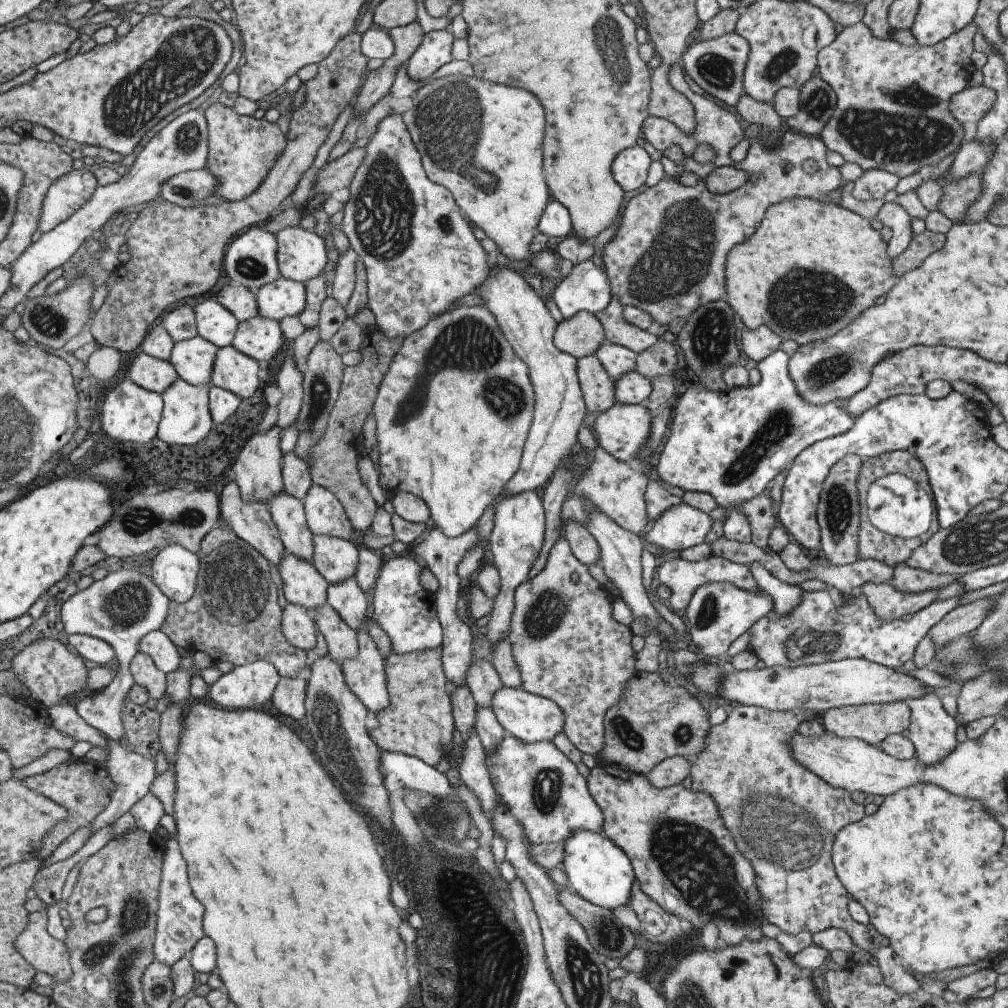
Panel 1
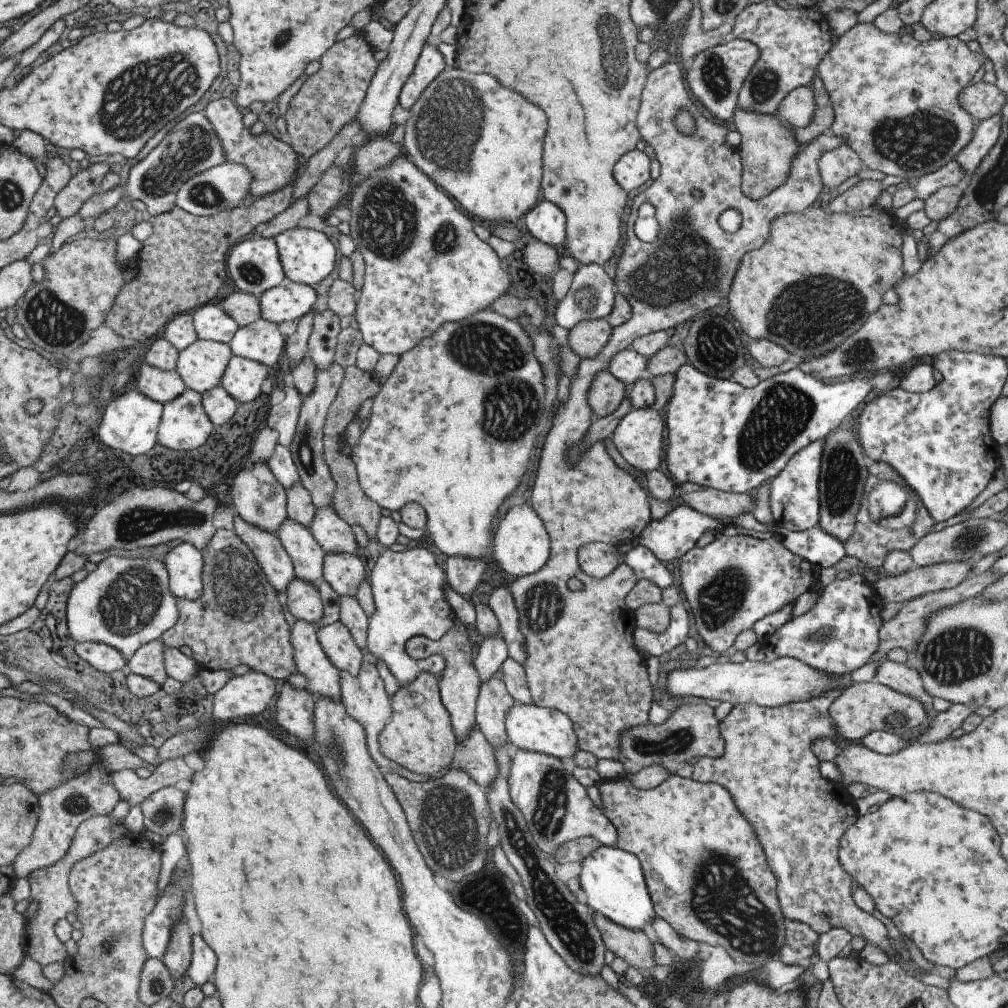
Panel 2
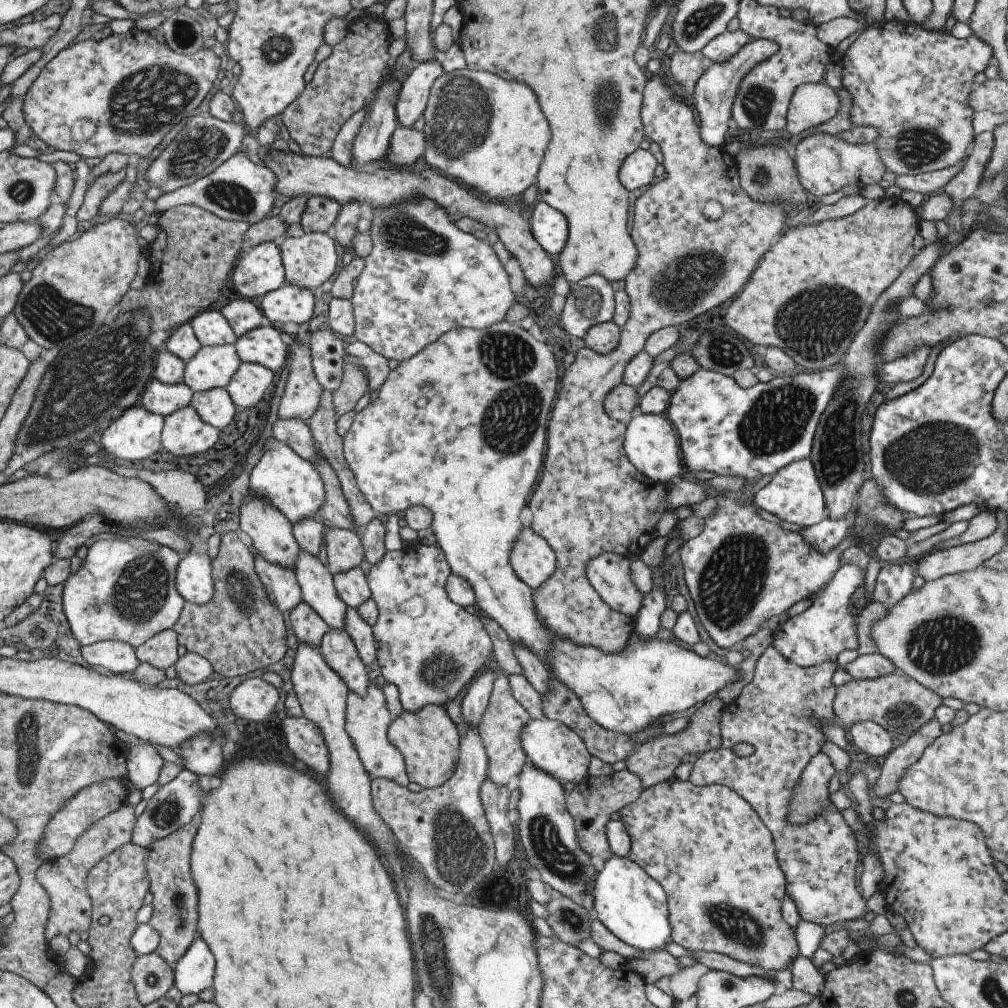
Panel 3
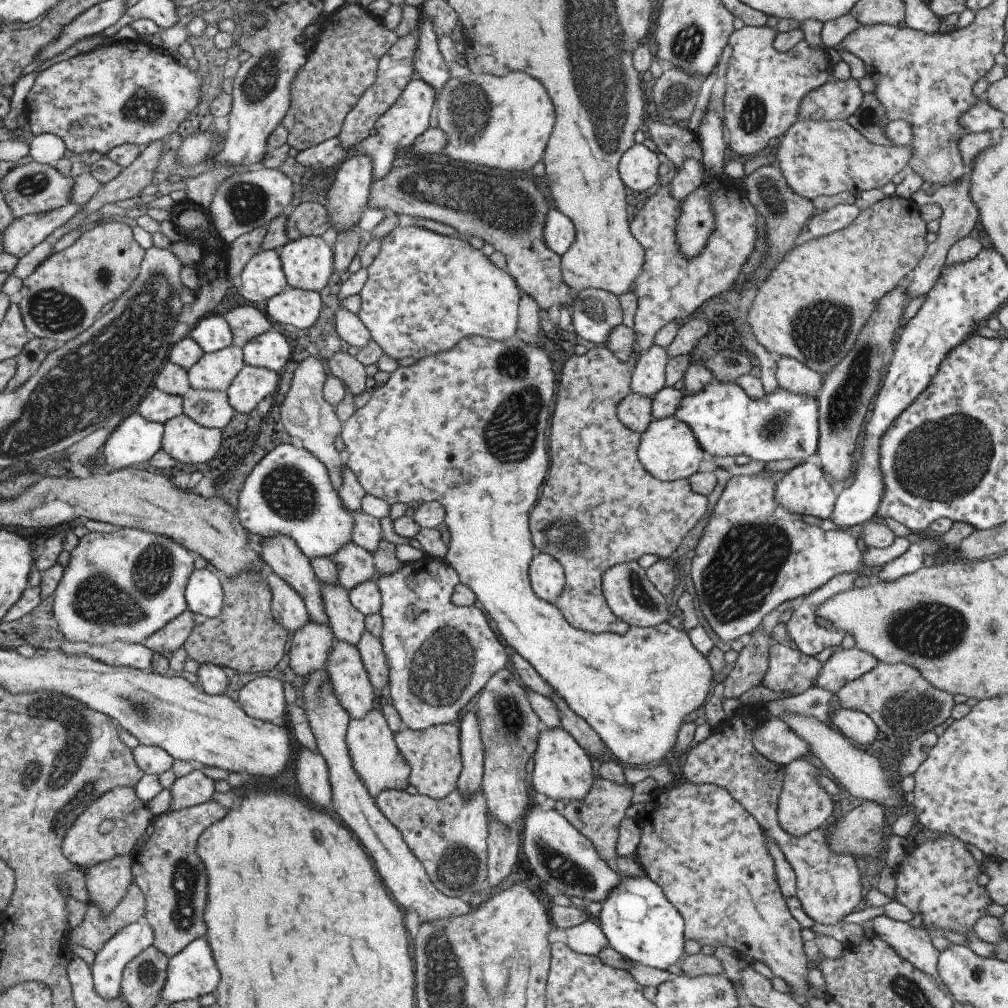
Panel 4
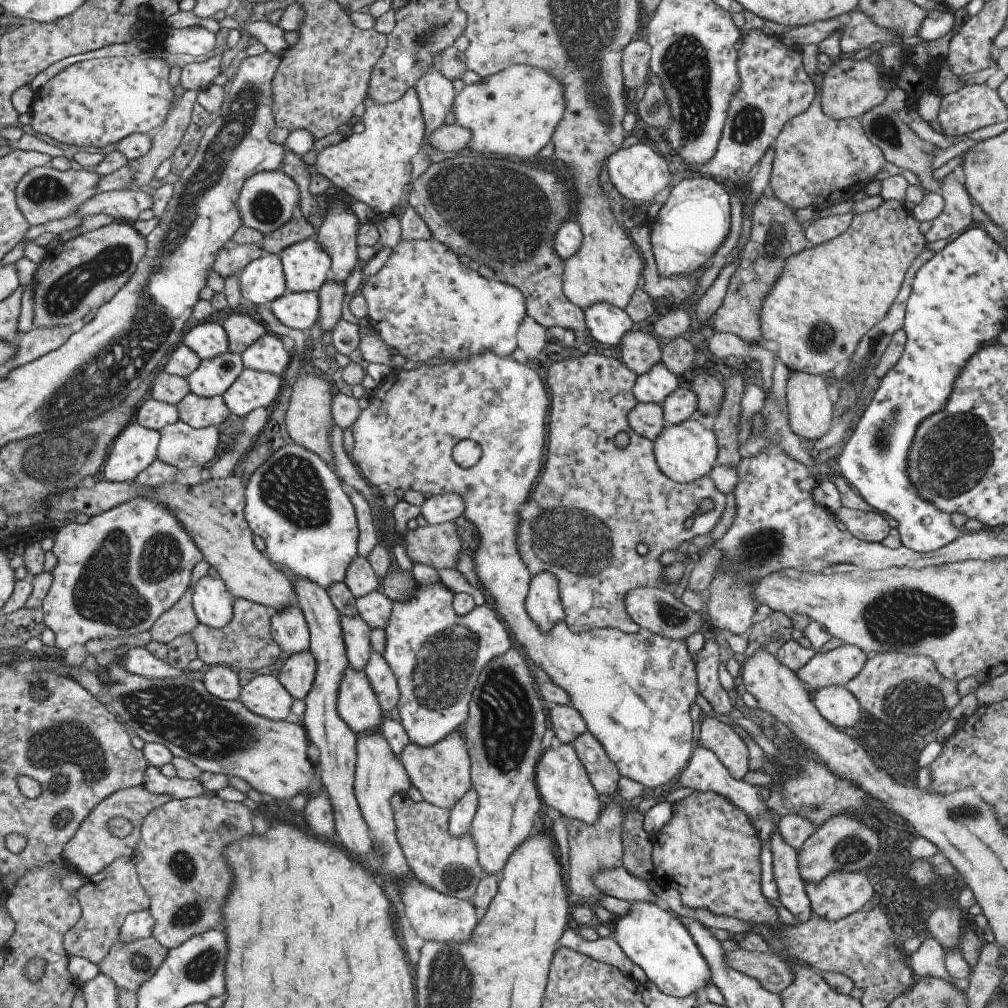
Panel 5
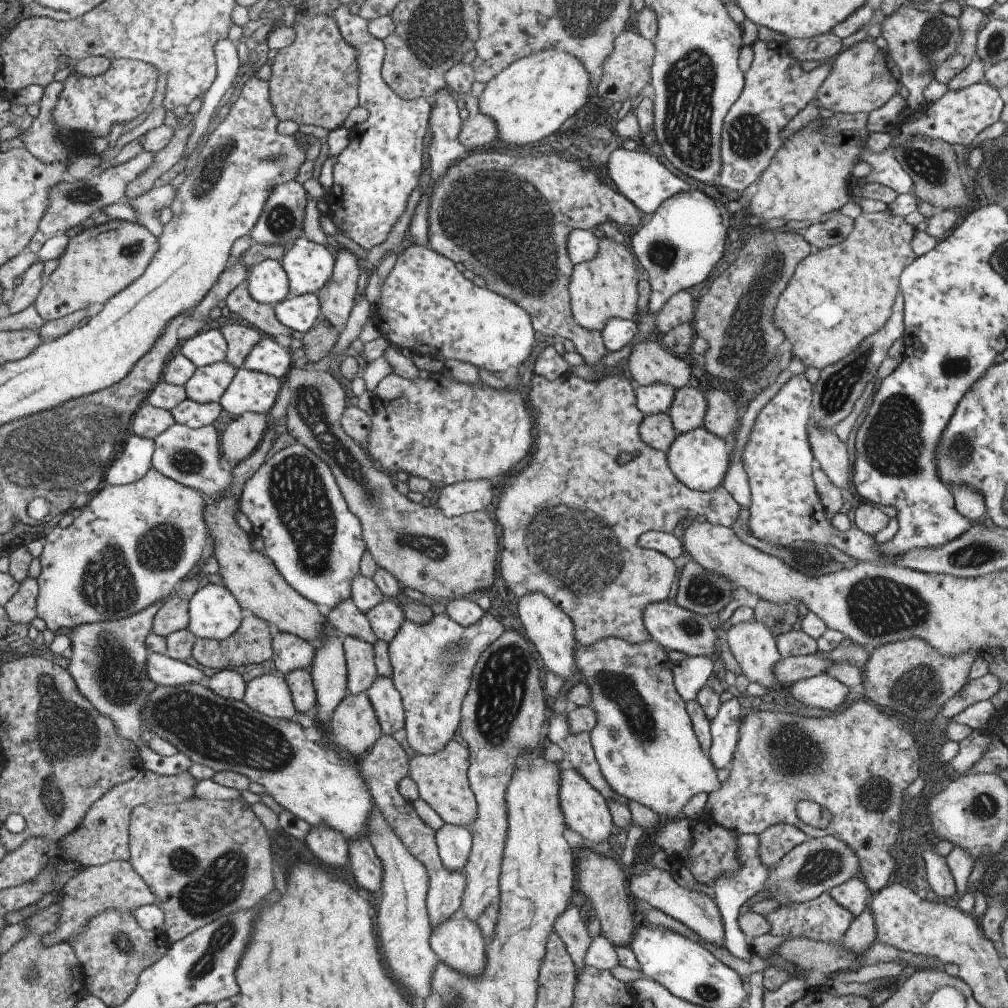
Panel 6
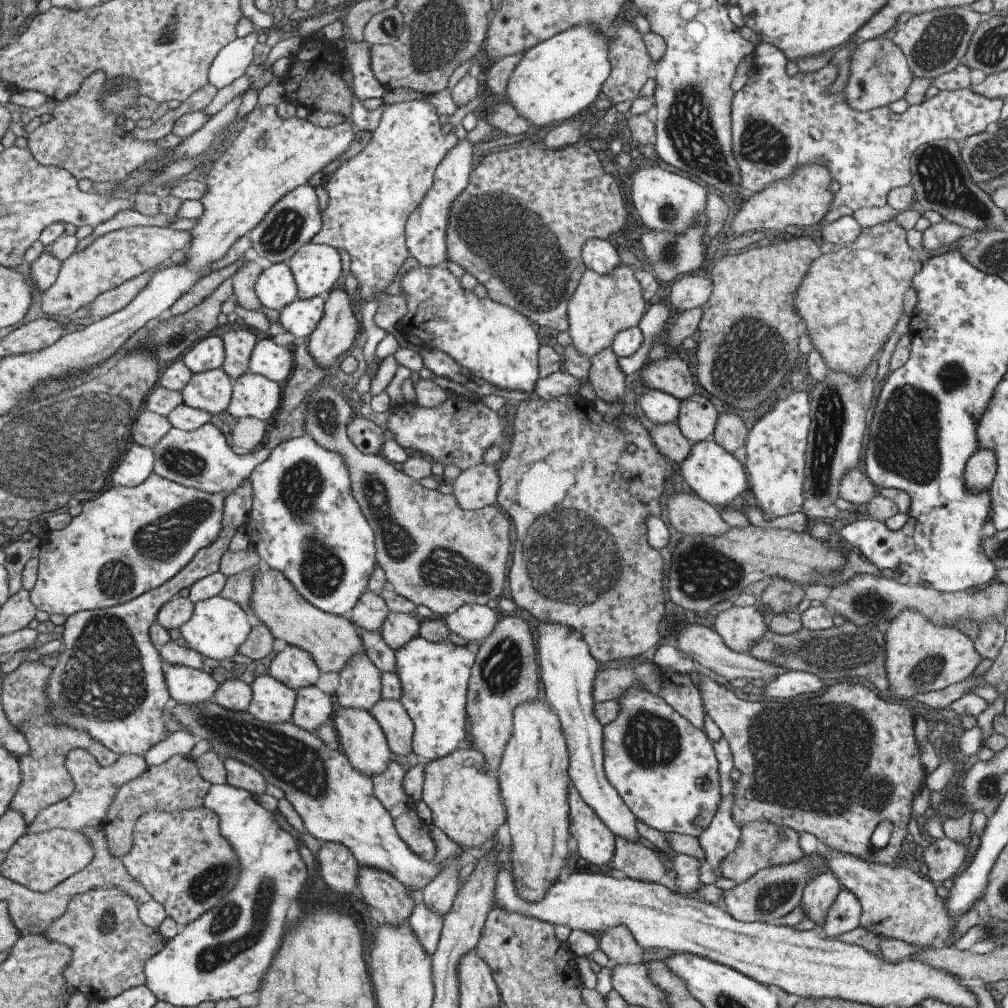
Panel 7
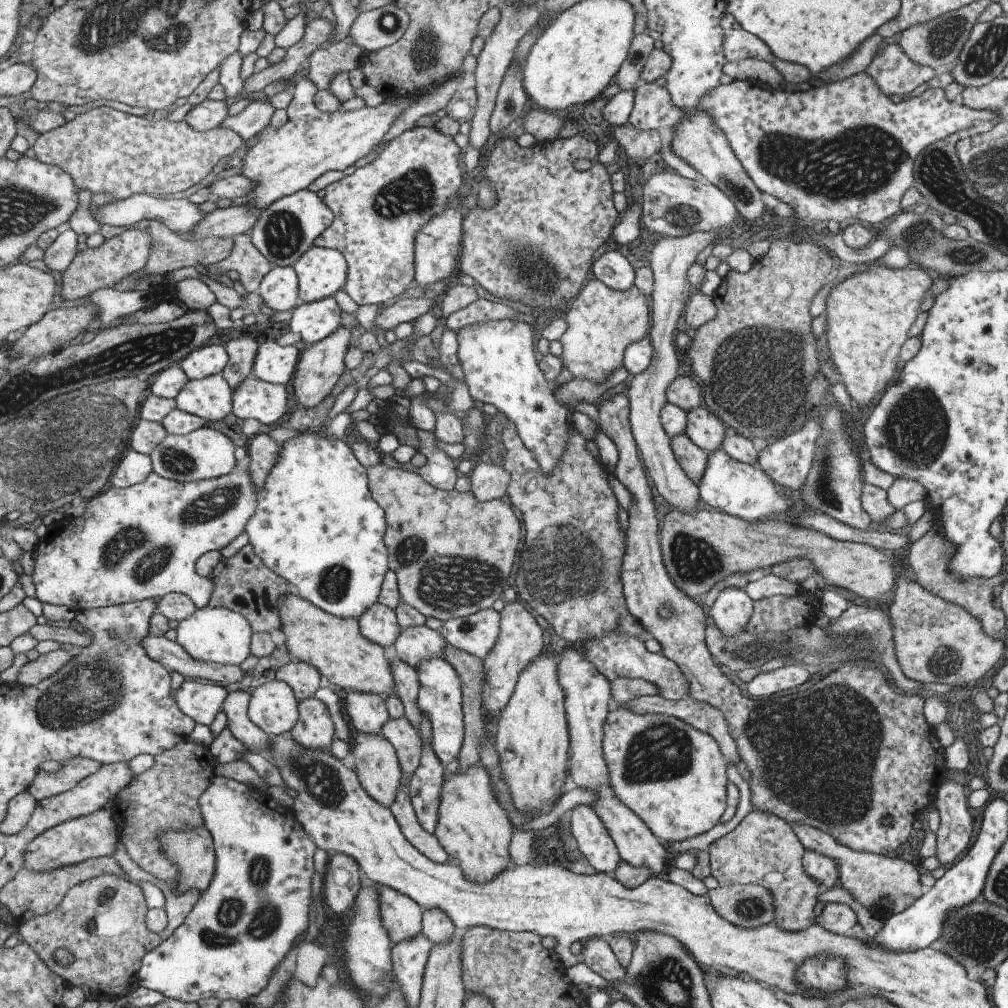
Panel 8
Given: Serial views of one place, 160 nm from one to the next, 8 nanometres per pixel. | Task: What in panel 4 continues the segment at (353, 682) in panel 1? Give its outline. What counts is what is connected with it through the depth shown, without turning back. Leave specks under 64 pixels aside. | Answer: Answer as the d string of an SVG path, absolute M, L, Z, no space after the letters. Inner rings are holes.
M371 708L361 720L349 719L344 740L349 760L351 760L351 768L353 768L355 776L363 784L367 794L373 800L383 790L406 790L410 767L403 759L403 756L397 751L393 743L393 734L387 728L381 711L377 710L377 708Z

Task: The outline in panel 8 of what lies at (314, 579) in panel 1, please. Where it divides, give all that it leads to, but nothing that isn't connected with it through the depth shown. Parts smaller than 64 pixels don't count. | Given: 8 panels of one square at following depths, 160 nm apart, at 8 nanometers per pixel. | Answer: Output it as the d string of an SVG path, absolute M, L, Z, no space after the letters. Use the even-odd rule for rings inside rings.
M311 697L298 702L297 709L297 722L288 735L301 748L329 754L329 746L333 740L333 726L325 704Z

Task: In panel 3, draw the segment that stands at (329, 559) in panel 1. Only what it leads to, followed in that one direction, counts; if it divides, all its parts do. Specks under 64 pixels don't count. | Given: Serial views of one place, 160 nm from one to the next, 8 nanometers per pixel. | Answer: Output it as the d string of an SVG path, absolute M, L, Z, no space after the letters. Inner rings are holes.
M358 566L332 574L332 583L336 595L346 607L356 609L370 597L366 576Z

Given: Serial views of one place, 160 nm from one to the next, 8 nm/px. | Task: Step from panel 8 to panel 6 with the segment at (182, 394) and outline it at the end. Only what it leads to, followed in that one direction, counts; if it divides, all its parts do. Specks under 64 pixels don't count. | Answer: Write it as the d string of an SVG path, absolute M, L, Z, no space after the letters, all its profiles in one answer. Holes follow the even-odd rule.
M226 360L197 367L183 386L186 399L197 404L219 402L235 372L235 368Z

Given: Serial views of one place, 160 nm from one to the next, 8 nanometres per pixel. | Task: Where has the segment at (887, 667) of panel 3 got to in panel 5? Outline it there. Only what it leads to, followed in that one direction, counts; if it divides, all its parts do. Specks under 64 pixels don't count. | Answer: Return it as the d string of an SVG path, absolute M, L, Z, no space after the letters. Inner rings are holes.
M853 645L838 646L829 652L814 652L809 662L797 670L796 677L809 692L823 686L844 686L857 676L867 656Z

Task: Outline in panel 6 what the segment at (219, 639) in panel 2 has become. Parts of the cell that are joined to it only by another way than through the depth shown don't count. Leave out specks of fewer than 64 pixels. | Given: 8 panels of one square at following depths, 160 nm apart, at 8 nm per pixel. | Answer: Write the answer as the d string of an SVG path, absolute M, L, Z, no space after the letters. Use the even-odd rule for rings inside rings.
M244 613L239 628L223 641L207 640L198 638L193 642L191 657L205 667L216 668L217 670L229 668L245 668L249 666L267 663L272 659L272 637L269 628L263 620L250 614Z

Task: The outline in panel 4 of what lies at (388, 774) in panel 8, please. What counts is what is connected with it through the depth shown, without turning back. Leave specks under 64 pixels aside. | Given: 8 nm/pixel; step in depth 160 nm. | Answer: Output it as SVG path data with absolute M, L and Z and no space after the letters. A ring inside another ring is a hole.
M335 640L327 654L324 670L331 692L351 720L361 720L373 708L373 688L356 646Z

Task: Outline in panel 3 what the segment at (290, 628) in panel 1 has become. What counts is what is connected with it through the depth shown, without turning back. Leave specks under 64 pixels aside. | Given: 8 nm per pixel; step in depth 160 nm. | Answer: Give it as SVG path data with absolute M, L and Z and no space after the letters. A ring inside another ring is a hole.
M298 642L295 651L288 683L293 692L296 694L302 715L319 727L320 734L323 735L328 750L329 768L327 772L327 786L331 792L333 802L337 804L337 808L341 808L341 812L349 818L353 818L353 822L359 828L365 828L367 834L371 834L371 838L377 842L383 851L381 856L388 860L389 866L393 866L395 870L404 869L403 863L405 854L401 852L397 840L395 840L390 828L380 819L380 816L372 807L370 795L370 781L366 770L363 768L362 762L359 760L357 751L347 736L344 729L344 714L346 709L346 698L348 688L343 679L332 669L320 655L318 647L312 647L306 642Z

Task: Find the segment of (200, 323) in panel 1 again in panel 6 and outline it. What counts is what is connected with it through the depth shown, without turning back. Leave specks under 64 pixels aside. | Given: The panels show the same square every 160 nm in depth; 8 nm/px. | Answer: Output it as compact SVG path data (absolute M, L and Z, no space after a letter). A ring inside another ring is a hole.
M220 330L199 332L179 343L175 351L183 354L196 368L226 360L226 343Z

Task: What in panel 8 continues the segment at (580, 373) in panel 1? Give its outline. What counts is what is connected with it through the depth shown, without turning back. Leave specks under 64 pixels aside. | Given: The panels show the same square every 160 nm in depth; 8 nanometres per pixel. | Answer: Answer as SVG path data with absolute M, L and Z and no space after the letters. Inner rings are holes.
M684 433L671 437L669 445L681 471L698 487L701 476L707 468L708 453L692 444L690 438L687 438Z

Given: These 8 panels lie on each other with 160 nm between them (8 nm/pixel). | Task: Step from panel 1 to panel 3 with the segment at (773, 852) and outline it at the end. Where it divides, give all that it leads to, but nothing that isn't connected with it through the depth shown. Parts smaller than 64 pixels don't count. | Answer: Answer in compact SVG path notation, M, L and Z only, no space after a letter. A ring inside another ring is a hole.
M769 645L757 658L751 680L741 688L737 698L725 703L722 708L719 723L720 746L715 750L701 753L693 762L688 777L695 786L725 785L749 803L770 832L774 855L785 879L786 897L796 906L801 920L827 929L835 922L863 919L867 912L865 900L857 892L854 884L855 867L859 861L854 834L843 820L840 810L831 802L825 811L821 811L803 824L790 823L786 821L786 816L787 804L794 794L794 787L800 779L800 774L811 757L827 742L817 721L840 725L832 711L836 686L832 683L831 677L836 667L837 664L829 661L814 667L800 667L784 659ZM739 742L749 743L749 746L753 746L753 752L746 757L737 757L731 748Z

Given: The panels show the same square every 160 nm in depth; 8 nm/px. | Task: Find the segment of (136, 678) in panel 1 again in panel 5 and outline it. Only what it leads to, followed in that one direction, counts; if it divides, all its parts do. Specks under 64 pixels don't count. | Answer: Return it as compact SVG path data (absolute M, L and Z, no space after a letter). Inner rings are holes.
M190 585L183 596L166 612L155 620L148 631L151 640L167 645L167 642L188 634L198 624L191 602L192 586Z

